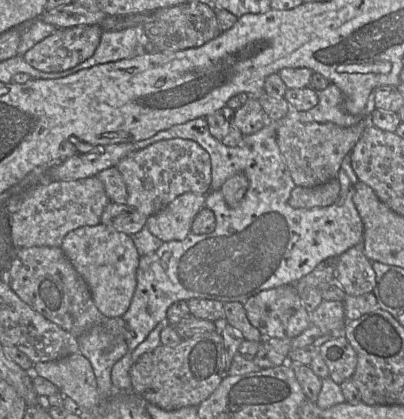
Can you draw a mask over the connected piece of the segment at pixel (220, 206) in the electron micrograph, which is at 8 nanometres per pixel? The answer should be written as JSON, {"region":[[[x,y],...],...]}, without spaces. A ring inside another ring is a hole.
{"region":[[[198,117],[184,124],[174,125],[170,127],[169,129],[158,132],[157,134],[155,134],[154,136],[148,139],[135,142],[134,146],[136,150],[141,150],[157,141],[165,140],[165,139],[173,139],[173,138],[193,140],[197,142],[202,148],[204,148],[210,156],[211,190],[209,191],[209,193],[206,194],[205,206],[214,212],[215,217],[216,217],[216,227],[211,233],[196,234],[196,233],[190,232],[188,236],[183,240],[172,240],[172,241],[164,242],[156,251],[140,257],[139,265],[137,268],[137,274],[136,274],[136,278],[137,278],[136,289],[135,289],[131,304],[129,306],[129,309],[122,316],[122,318],[126,322],[128,329],[129,329],[129,338],[127,340],[127,352],[121,359],[119,359],[115,363],[111,371],[112,384],[118,390],[123,391],[122,393],[134,392],[132,389],[131,379],[130,379],[130,369],[133,365],[132,353],[134,352],[136,347],[148,337],[149,333],[156,327],[156,325],[159,322],[167,318],[167,310],[175,302],[180,301],[180,300],[188,301],[191,298],[205,298],[205,299],[217,300],[222,303],[241,302],[244,304],[248,298],[256,295],[257,293],[261,291],[276,288],[282,285],[294,284],[296,281],[298,281],[302,277],[312,272],[314,268],[319,263],[324,261],[325,259],[329,257],[336,257],[336,256],[339,257],[342,253],[354,247],[359,242],[363,241],[363,231],[364,231],[363,222],[353,202],[354,185],[359,181],[359,179],[354,169],[352,168],[350,155],[347,155],[343,159],[341,169],[337,175],[337,180],[340,182],[341,189],[340,189],[339,198],[334,204],[330,206],[326,206],[326,207],[293,208],[289,204],[289,198],[291,196],[292,190],[296,187],[296,184],[292,179],[290,171],[285,162],[285,158],[281,154],[278,144],[277,144],[277,122],[276,121],[267,121],[266,125],[258,132],[251,134],[251,135],[244,136],[242,142],[236,147],[228,147],[224,145],[222,141],[215,139],[209,131],[208,122],[205,117]],[[237,173],[243,173],[246,175],[249,181],[249,187],[245,193],[245,196],[241,200],[241,202],[237,206],[231,207],[226,203],[224,196],[222,194],[222,191],[220,189],[228,178],[230,178],[231,176]]]}

